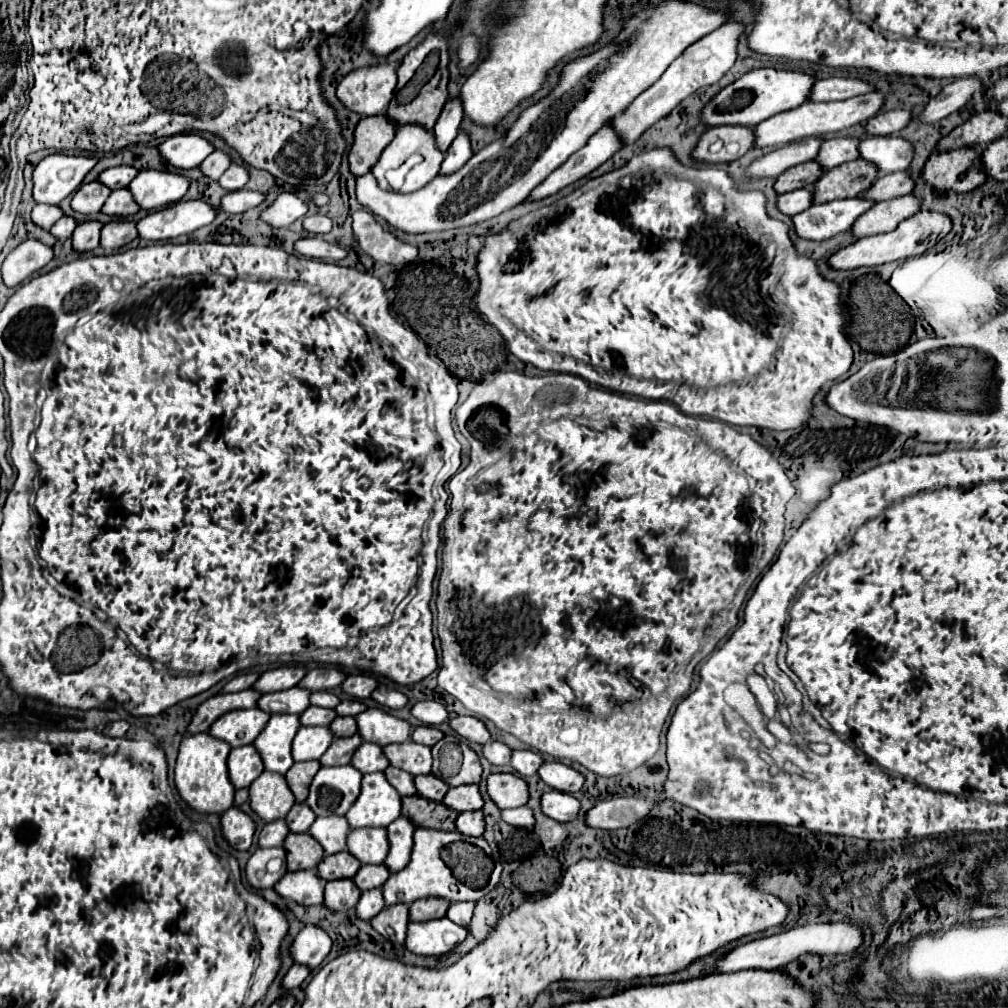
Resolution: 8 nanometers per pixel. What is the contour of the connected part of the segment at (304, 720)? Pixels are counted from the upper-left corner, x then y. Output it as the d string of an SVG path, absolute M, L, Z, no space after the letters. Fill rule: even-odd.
M307 707L301 715L299 715L299 723L303 727L307 725L329 725L335 719L335 711L333 709L323 709L323 707Z

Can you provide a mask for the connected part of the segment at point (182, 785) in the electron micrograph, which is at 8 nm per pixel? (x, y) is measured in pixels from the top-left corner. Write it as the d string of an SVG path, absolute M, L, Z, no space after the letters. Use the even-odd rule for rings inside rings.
M199 733L193 737L183 737L179 747L179 757L175 763L175 787L181 799L201 815L225 813L233 805L233 785L227 773L227 755L231 747L225 741L215 741L209 733Z

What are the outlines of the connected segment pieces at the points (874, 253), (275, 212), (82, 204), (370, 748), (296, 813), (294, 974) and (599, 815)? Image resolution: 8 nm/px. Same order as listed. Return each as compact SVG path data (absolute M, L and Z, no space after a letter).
M919 211L919 213L915 213L915 217L909 217L909 219L901 221L895 231L863 237L863 239L851 243L851 245L839 249L829 259L829 265L833 269L857 269L857 267L875 267L875 265L897 261L897 259L907 259L907 257L923 255L925 253L925 249L921 245L923 239L927 239L929 235L945 237L949 231L951 231L951 219L947 215L935 213L935 211Z
M281 193L269 207L265 207L259 213L259 219L271 227L287 227L295 219L303 217L307 213L307 209L309 209L309 205L305 201L301 201L297 195Z
M99 181L81 185L81 187L75 191L73 199L71 199L71 207L73 207L73 211L83 213L83 215L97 213L97 211L103 207L103 203L107 201L109 193L111 193L109 187L101 185Z
M361 743L359 749L353 753L351 765L365 775L365 773L375 773L375 771L385 771L389 767L389 761L383 755L379 745Z
M295 803L293 809L287 813L285 821L287 821L289 831L303 833L303 831L309 831L311 823L315 821L315 813L305 803Z
M293 965L293 967L287 971L287 975L283 977L281 987L283 987L285 991L291 991L291 989L299 987L299 985L305 981L307 975L309 975L309 969L307 969L307 967L303 967L303 965Z
M619 797L597 803L585 815L585 825L593 829L621 829L643 819L657 799L643 797Z

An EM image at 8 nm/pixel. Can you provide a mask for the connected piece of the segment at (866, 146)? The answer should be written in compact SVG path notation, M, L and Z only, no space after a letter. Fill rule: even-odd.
M867 137L859 143L859 157L877 165L877 173L905 171L913 159L913 147L901 137Z

